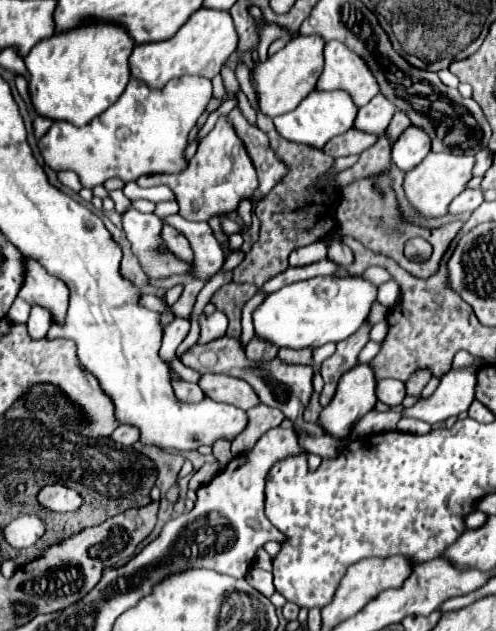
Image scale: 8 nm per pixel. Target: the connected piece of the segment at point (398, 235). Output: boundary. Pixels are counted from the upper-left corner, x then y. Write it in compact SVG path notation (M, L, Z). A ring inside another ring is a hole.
M390 170L388 172L382 172L382 176L360 178L360 180L352 182L352 184L344 186L340 190L340 204L336 208L336 220L338 220L340 234L354 236L366 248L370 248L374 252L382 252L384 256L396 260L404 270L408 270L412 276L418 276L418 278L428 278L428 276L432 276L438 270L440 258L444 256L448 244L452 242L452 238L458 234L458 230L464 224L462 220L456 220L456 222L444 224L442 228L428 230L428 228L422 228L418 224L406 222L404 216L402 216L402 212L400 212L400 206L398 206L396 194L394 194L394 188L392 188ZM414 236L420 236L420 238L428 240L432 244L432 248L434 248L432 256L426 262L412 262L412 260L408 260L404 256L404 244L406 244L406 240L410 240Z

